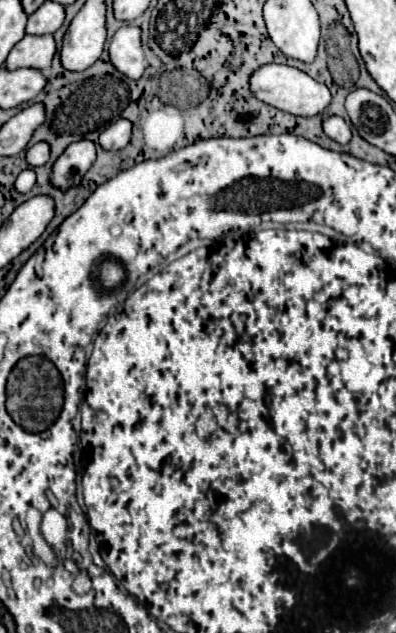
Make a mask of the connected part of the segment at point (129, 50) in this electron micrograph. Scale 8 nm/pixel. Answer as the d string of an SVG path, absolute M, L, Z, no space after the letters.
M139 26L119 28L109 44L109 56L117 70L121 70L125 76L133 80L139 80L147 66L141 44L141 28Z

